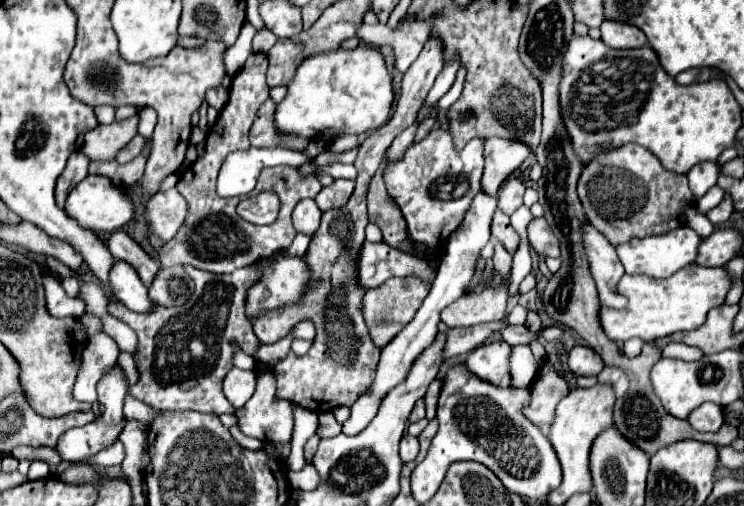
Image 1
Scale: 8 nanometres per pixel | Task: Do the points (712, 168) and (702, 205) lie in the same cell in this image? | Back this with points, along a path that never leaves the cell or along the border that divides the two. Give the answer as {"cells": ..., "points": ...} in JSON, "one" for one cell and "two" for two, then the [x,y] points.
{"cells":"two","points":[[696,200],[703,197],[711,187],[717,184]]}

